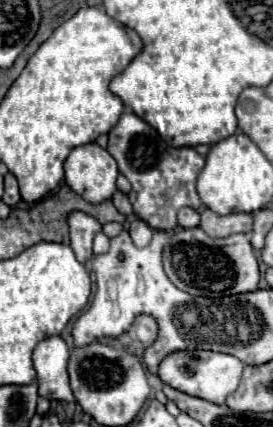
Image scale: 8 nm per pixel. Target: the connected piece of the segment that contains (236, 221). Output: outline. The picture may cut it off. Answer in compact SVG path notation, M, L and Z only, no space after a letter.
M211 210L201 212L201 228L209 232L213 238L221 236L231 236L239 232L251 232L253 230L253 214L229 214L229 216L219 216Z

